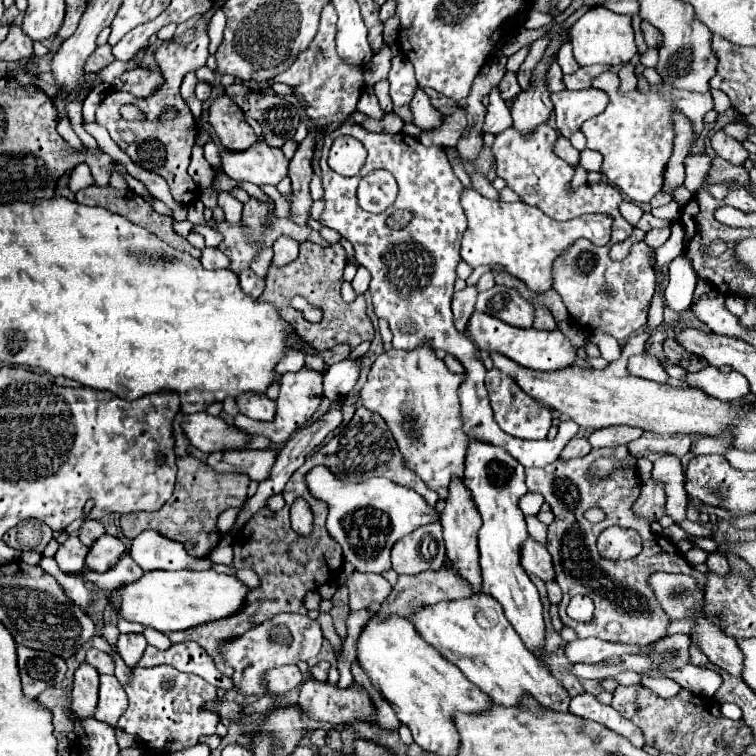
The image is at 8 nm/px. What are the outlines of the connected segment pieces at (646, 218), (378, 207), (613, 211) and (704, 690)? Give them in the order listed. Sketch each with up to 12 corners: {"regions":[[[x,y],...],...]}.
{"regions":[[[644,212],[636,224],[640,230],[648,232],[660,226],[672,226],[670,220],[654,218],[650,212]],[[390,172],[362,178],[358,204],[384,212],[396,200],[398,186]],[[550,124],[496,136],[498,176],[550,218],[614,218],[612,240],[632,236],[608,182],[566,186],[574,168],[556,156]],[[698,666],[666,672],[682,688],[714,696],[722,676]]]}

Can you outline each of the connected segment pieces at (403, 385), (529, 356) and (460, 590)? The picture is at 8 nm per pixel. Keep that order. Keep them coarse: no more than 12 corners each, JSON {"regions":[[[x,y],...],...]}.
{"regions":[[[434,348],[380,354],[360,390],[406,466],[448,496],[468,436]],[[474,312],[466,332],[480,350],[542,372],[574,364],[560,330],[512,328]],[[448,564],[402,574],[380,616],[468,598],[474,588]]]}

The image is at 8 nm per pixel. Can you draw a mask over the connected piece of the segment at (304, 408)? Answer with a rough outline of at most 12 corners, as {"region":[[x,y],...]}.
{"region":[[322,372],[280,376],[274,420],[238,414],[234,426],[284,444],[322,400]]}

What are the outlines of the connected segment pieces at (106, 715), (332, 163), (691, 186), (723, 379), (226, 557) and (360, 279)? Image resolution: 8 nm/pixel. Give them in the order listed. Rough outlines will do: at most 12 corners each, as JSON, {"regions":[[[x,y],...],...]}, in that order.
{"regions":[[[100,676],[94,716],[116,726],[126,708],[124,686],[116,676]],[[336,138],[329,166],[346,177],[358,175],[366,160],[364,144]],[[688,154],[684,186],[694,194],[704,186],[710,158]],[[716,366],[688,374],[688,382],[720,400],[744,398],[748,378]],[[222,534],[208,554],[218,564],[232,564],[232,538]],[[364,266],[352,280],[356,294],[364,294],[370,284],[370,272]]]}

